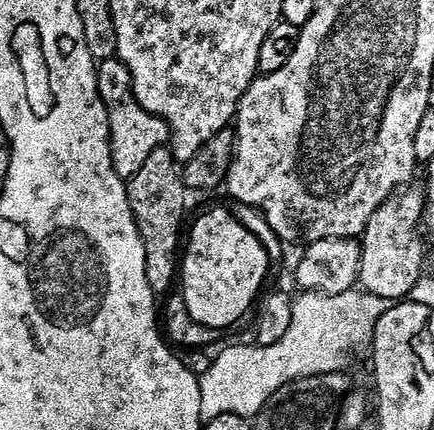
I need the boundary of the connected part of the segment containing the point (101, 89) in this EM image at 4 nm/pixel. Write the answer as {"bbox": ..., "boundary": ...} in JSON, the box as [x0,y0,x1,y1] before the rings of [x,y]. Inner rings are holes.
{"bbox":[96,57,168,177],"boundary":[[[105,57],[96,67],[96,95],[104,104],[106,127],[110,131],[110,159],[112,170],[119,177],[132,177],[138,167],[146,161],[150,151],[161,148],[168,139],[168,125],[160,117],[155,117],[138,99],[134,99],[134,91],[130,83],[130,73],[120,62],[120,58]]]}

